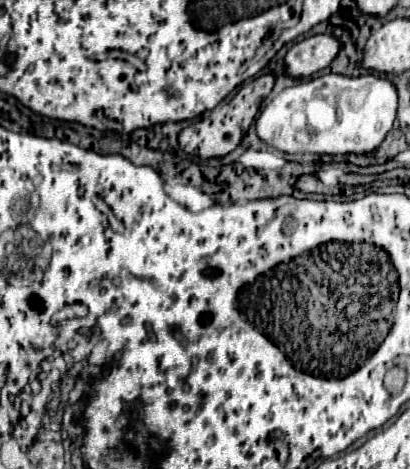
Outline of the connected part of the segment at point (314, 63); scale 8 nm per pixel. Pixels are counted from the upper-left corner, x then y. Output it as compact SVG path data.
M317 34L305 38L289 48L285 54L285 72L291 78L309 78L327 68L339 52L339 42L333 36Z

